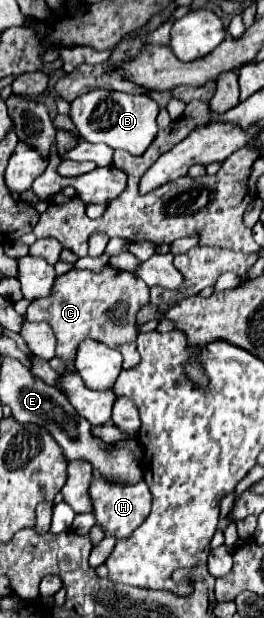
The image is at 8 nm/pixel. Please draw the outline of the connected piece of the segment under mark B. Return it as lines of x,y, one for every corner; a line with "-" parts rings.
93,90
71,102
71,120
77,126
81,138
93,144
103,142
115,150
123,148
133,156
145,154
149,144
155,140
157,114
159,114
159,106
147,94

